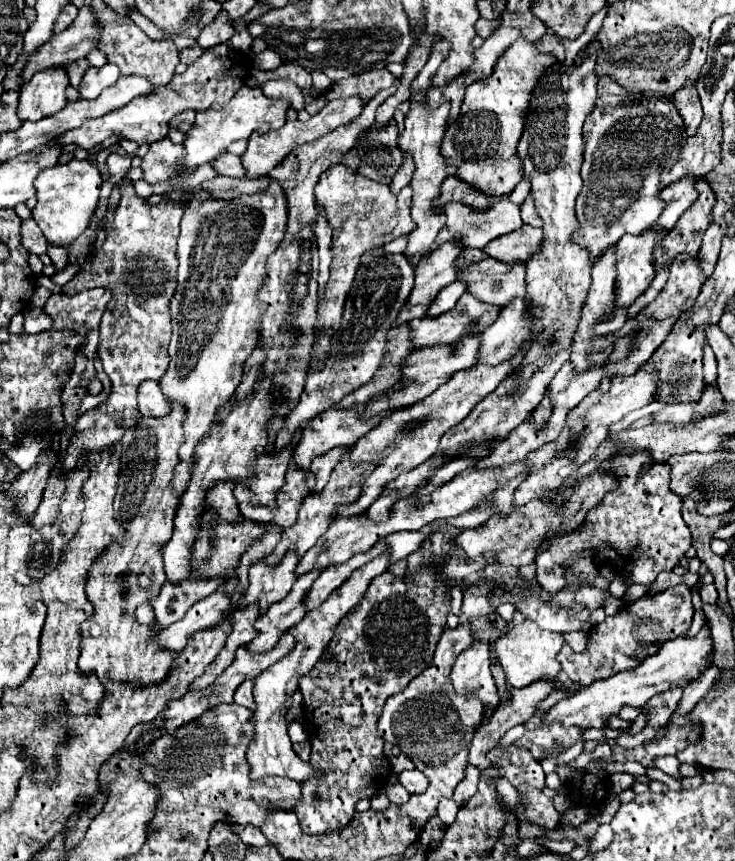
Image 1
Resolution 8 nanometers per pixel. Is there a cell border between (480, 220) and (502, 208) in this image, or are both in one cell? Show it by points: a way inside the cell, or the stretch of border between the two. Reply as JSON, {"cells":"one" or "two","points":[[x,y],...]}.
{"cells":"one","points":[[491,216]]}

